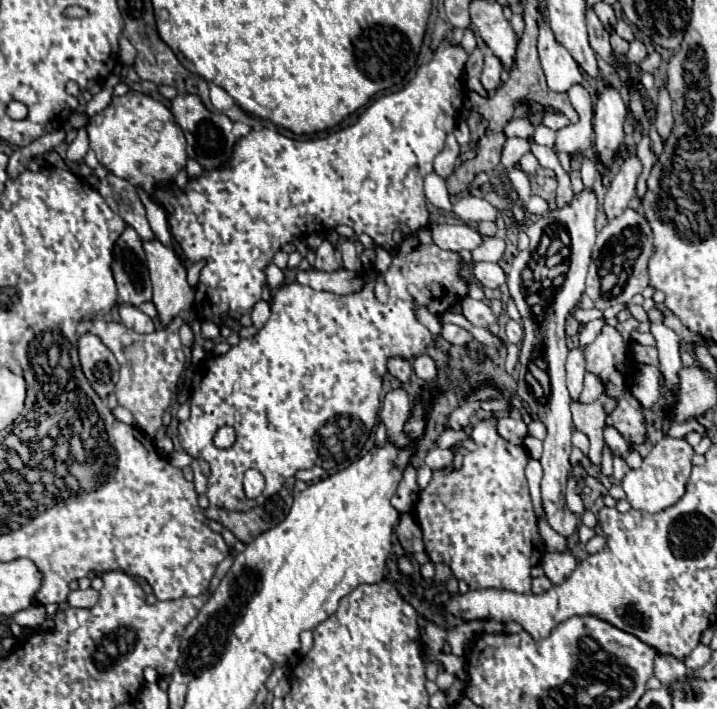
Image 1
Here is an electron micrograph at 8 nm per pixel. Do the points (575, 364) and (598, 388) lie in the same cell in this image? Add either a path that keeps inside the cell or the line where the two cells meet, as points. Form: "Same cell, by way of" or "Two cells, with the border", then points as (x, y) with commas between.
Two cells, with the border (579, 401), (579, 396), (581, 395), (581, 392), (584, 388), (584, 377), (586, 371)

